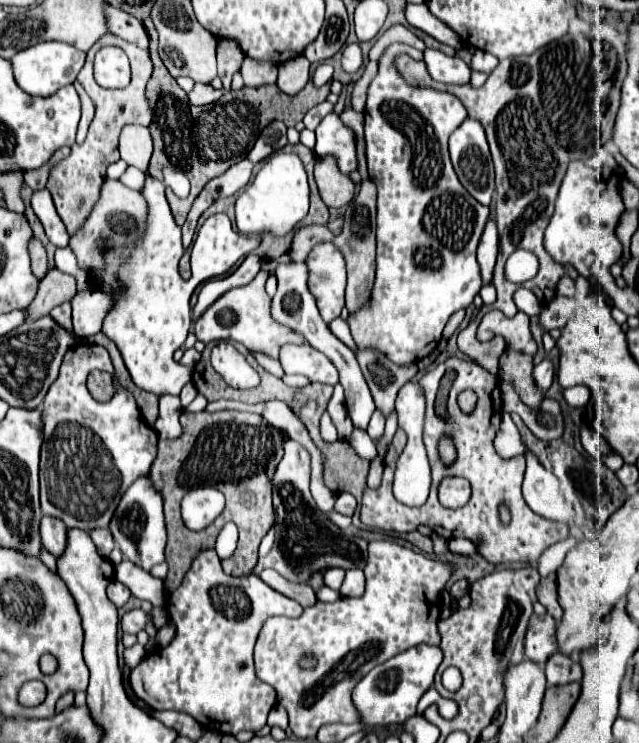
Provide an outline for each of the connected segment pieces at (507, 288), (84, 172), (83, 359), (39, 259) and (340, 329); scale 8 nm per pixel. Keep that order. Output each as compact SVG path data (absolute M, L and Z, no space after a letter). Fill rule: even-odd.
M566 35L564 39L552 41L550 45L538 49L532 55L508 57L500 61L500 65L490 73L488 81L482 87L472 87L470 83L438 85L430 77L424 61L412 61L408 55L400 55L396 61L404 77L410 79L412 73L420 73L420 79L414 81L416 85L428 85L456 95L468 109L468 117L478 119L486 129L486 137L496 167L496 195L500 195L496 203L500 253L492 279L492 285L498 289L498 299L492 307L482 307L480 313L476 315L476 321L472 321L464 331L458 333L458 347L460 351L470 355L472 361L476 361L494 375L498 373L498 357L504 351L504 339L494 337L488 343L480 343L476 339L476 329L480 325L482 315L488 313L490 309L500 309L506 317L514 317L518 310L513 295L520 287L534 291L540 303L546 305L556 297L560 279L566 277L566 269L554 263L544 251L542 237L554 213L554 201L560 183L566 175L568 163L572 159L588 159L592 153L592 141L596 139L596 125L592 117L594 111L586 109L590 101L588 101L588 91L584 91L582 87L582 79L588 75L590 63L592 63L592 41L588 41L588 37L584 35ZM516 249L532 251L540 261L536 277L524 281L522 285L514 285L504 277L506 259Z
M116 35L102 37L87 52L86 63L84 63L82 71L78 73L78 81L82 83L82 87L86 89L86 93L94 101L96 115L94 115L94 119L90 123L90 131L88 131L86 141L82 145L74 145L72 153L62 163L58 163L52 169L48 185L46 185L50 189L50 193L52 193L52 197L54 197L56 211L58 211L60 219L64 221L64 225L66 225L66 229L70 233L76 233L84 225L84 221L90 215L92 203L94 203L94 195L92 193L100 193L100 189L102 189L102 185L106 181L108 165L120 159L120 155L118 155L118 135L120 135L122 125L126 125L130 121L142 121L142 125L150 125L152 123L150 119L156 117L152 105L146 99L146 83L148 83L148 79L152 75L152 69L154 69L154 65L152 65L148 49L140 49L140 47L136 47L132 43L126 43L124 39L120 39ZM106 45L116 45L130 57L132 81L124 89L102 89L94 81L94 55L96 55L96 49L106 47Z
M78 343L74 345L60 367L60 377L48 391L44 399L44 447L40 457L40 501L44 515L58 517L66 523L66 527L78 527L84 531L92 531L98 527L108 527L114 511L126 493L126 489L142 475L148 475L156 455L158 455L158 435L144 421L136 401L128 391L118 391L108 403L96 401L88 387L86 379L90 371L100 369L114 373L108 351L102 345L94 343Z
M32 239L30 253L32 253L32 271L36 273L36 277L44 277L44 273L46 273L46 249L42 247L42 243L38 239Z
M336 317L336 319L330 323L330 331L332 331L338 339L342 339L342 343L344 343L344 345L348 345L352 351L356 351L356 349L358 349L356 341L354 341L354 337L352 337L352 333L350 333L350 327L348 327L346 319Z

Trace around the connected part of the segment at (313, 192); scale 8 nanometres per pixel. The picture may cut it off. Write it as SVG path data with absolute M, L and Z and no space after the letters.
M304 165L306 173L308 173L308 183L310 183L310 213L304 219L304 225L326 225L328 223L328 207L324 205L324 201L320 199L312 169L314 165Z

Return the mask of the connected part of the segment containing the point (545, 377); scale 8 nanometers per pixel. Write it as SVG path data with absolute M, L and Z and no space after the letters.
M548 357L534 367L534 379L536 379L536 385L540 385L540 389L548 389L554 381L554 375L556 375L554 363Z

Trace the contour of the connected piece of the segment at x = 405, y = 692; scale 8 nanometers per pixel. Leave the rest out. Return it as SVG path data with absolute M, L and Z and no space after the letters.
M416 645L406 649L404 653L388 659L386 663L376 665L356 687L352 693L352 701L356 709L360 709L362 723L368 725L390 725L402 723L416 713L416 705L420 697L428 691L434 681L434 673L442 663L442 649L438 645Z

